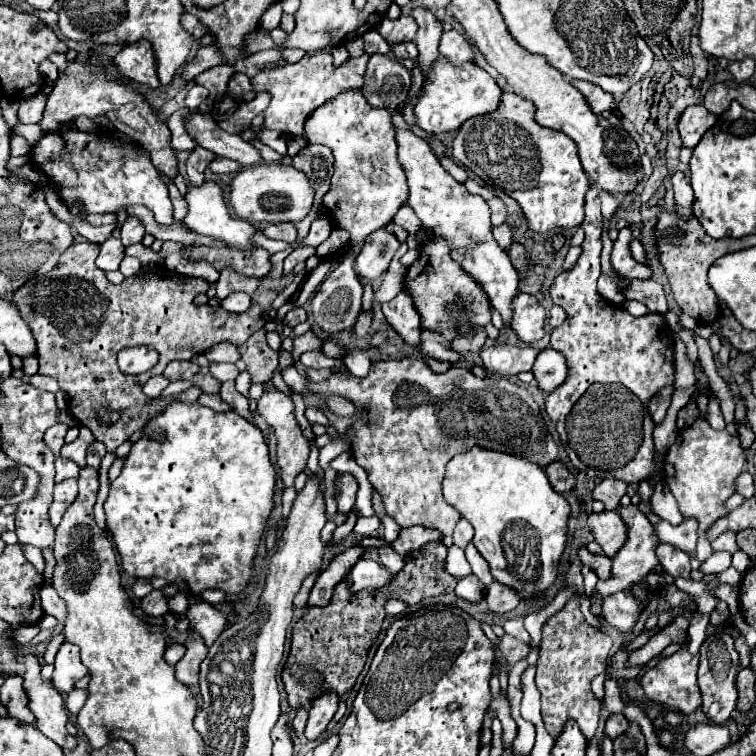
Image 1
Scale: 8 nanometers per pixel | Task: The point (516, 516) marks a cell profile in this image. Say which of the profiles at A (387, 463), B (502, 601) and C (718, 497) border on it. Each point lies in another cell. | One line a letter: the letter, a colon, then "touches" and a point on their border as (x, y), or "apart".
A: touches (479, 448)
B: touches (508, 587)
C: apart

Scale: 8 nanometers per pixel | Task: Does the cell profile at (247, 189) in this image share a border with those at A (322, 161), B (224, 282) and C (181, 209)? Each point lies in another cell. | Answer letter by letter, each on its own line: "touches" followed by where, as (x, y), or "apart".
A: touches (312, 191)
B: apart
C: apart

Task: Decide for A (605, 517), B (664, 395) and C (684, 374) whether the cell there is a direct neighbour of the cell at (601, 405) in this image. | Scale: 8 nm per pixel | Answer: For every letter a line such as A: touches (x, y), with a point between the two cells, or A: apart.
A: apart
B: touches (651, 398)
C: touches (673, 360)

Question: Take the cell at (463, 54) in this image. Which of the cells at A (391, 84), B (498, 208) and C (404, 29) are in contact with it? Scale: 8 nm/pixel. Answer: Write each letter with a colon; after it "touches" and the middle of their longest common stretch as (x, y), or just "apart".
A: apart
B: apart
C: apart

